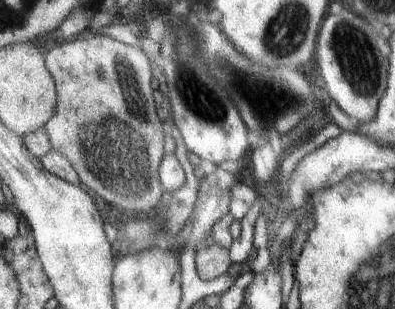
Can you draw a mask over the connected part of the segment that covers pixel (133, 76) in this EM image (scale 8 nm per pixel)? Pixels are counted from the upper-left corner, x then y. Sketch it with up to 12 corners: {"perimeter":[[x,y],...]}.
{"perimeter":[[113,37],[46,55],[45,127],[84,187],[159,210],[151,59]]}

